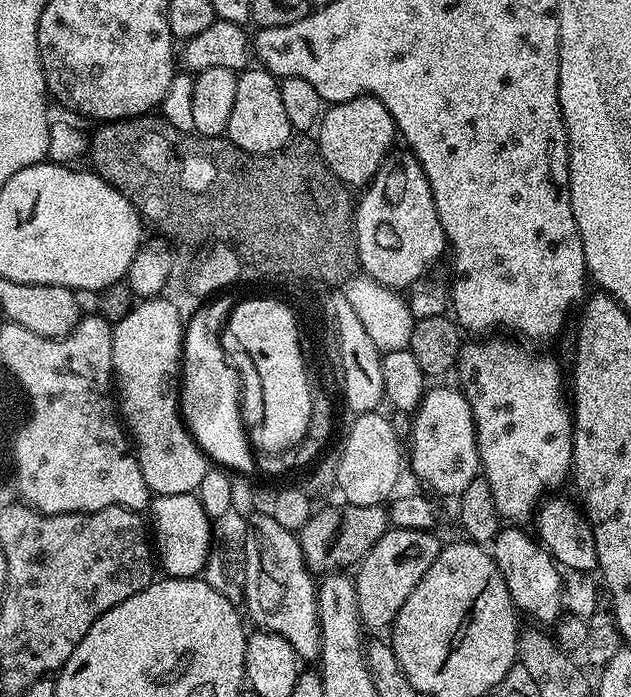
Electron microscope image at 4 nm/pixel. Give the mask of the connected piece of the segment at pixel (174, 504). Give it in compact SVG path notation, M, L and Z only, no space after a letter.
M188 493L156 496L150 506L151 512L152 536L159 565L161 562L165 570L163 573L167 577L190 577L192 579L201 575L212 554L210 542L214 528L211 518L204 510L197 495Z

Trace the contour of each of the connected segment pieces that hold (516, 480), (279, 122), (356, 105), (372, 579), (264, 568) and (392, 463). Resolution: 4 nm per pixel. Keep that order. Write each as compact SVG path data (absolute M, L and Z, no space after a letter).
M484 338L481 344L465 343L460 349L459 360L456 361L454 367L455 374L460 375L458 387L463 392L464 397L470 402L470 410L472 417L476 423L476 445L480 451L480 467L482 476L488 480L490 492L494 498L494 506L497 507L499 515L505 521L516 522L512 520L528 520L533 519L534 513L538 505L541 503L542 497L545 494L551 493L551 488L556 488L565 479L569 479L572 471L572 410L569 401L566 399L566 380L560 377L560 368L548 356L536 357L534 353L527 352L523 348L523 343L512 340L492 340L496 338Z
M252 66L241 71L236 81L238 91L234 94L234 110L230 113L227 139L242 150L257 154L271 154L287 148L294 130L290 126L290 118L286 118L286 109L282 107L280 80L263 67Z
M373 96L350 98L341 104L323 109L318 133L320 132L319 159L349 189L360 190L371 184L384 159L393 151L392 143L398 140L396 123L391 114Z
M389 527L378 542L362 558L354 572L356 585L357 606L360 621L365 629L391 629L396 621L398 610L402 610L402 602L410 598L410 590L418 586L422 574L430 570L430 566L438 558L442 547L442 540L436 537L435 531L422 529L402 529Z
M257 510L247 517L242 549L242 604L246 609L247 619L252 619L257 629L286 638L286 642L290 642L301 661L315 661L320 655L318 584L313 573L308 571L297 533L286 530L286 526L279 522L274 522L274 518L267 511Z
M379 411L357 415L348 428L348 437L342 440L336 487L339 494L345 496L345 501L354 506L383 505L396 492L396 483L400 480L402 440L394 434L389 417L380 415Z

